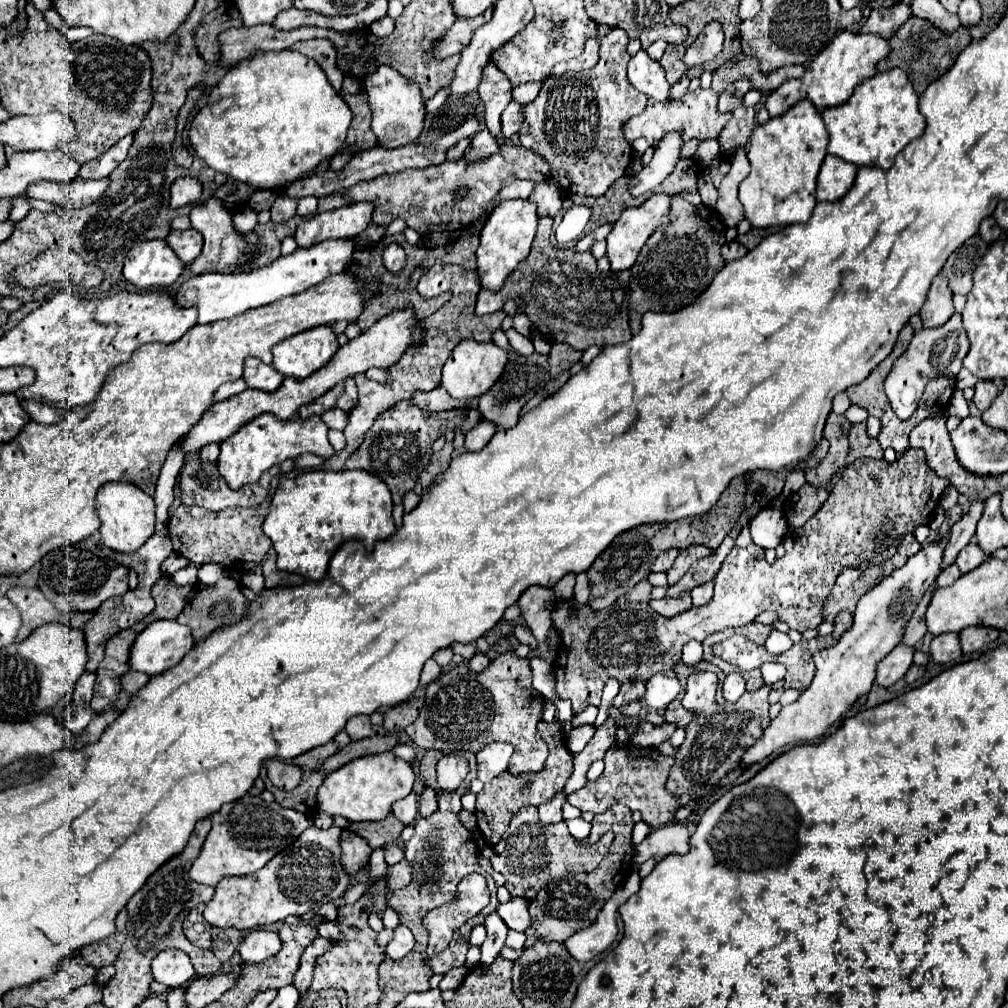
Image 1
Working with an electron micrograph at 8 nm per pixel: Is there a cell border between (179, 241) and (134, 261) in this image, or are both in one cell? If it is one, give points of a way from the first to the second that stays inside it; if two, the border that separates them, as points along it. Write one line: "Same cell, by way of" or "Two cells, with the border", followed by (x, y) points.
Two cells, with the border (165, 239), (167, 244), (173, 249), (173, 252), (186, 265)

